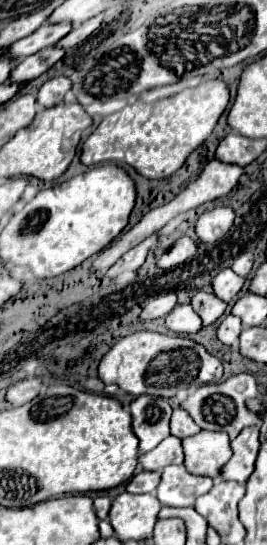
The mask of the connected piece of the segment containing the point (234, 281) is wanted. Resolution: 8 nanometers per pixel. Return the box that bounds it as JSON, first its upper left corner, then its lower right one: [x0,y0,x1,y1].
[212,269,244,303]

